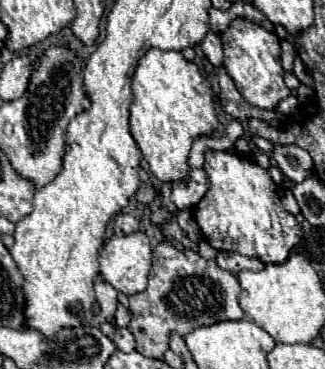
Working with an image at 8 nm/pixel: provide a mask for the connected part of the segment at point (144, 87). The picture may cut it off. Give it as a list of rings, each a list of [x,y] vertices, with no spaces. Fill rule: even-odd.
[[[149,49],[139,61],[133,75],[133,105],[131,105],[131,135],[137,141],[151,173],[161,183],[185,183],[189,175],[189,151],[197,137],[217,131],[219,121],[213,107],[215,95],[211,83],[197,67],[179,51]]]

